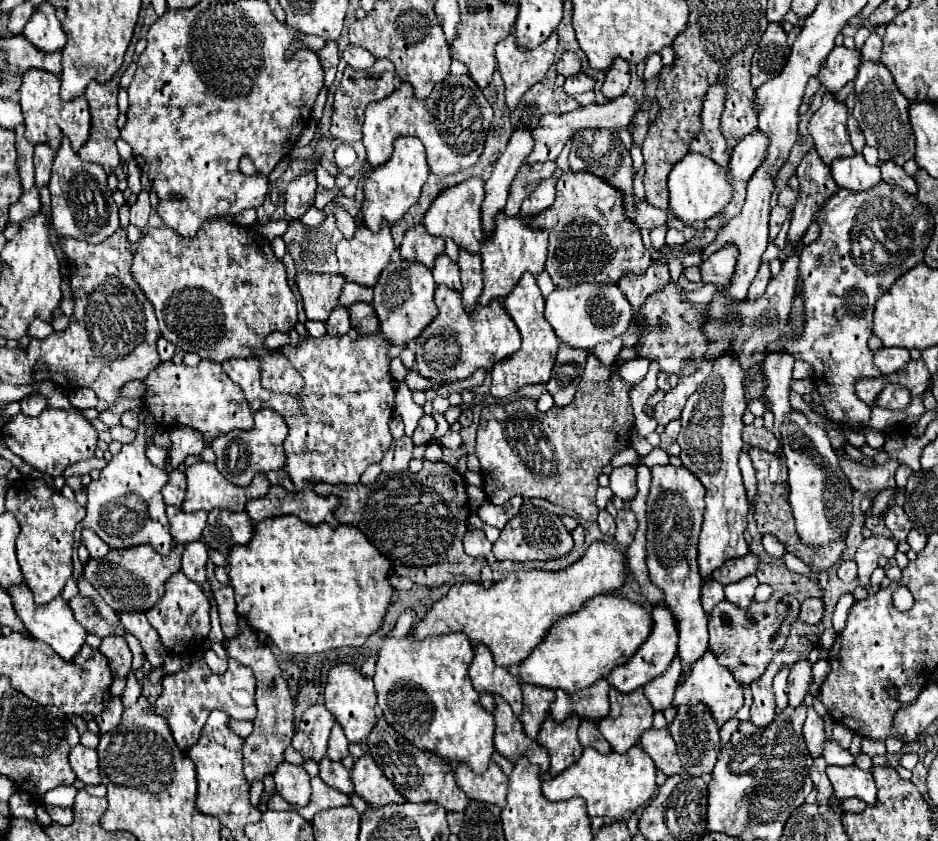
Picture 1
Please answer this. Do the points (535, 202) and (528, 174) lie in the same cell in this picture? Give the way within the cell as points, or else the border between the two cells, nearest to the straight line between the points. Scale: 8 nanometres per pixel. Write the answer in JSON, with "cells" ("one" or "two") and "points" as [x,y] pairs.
{"cells":"two","points":[[521,213],[523,201],[529,197],[533,189],[536,189],[542,180],[548,179],[553,175],[556,167]]}

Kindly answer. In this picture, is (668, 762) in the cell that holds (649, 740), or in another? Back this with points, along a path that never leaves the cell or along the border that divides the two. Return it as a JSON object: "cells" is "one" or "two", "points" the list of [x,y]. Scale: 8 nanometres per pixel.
{"cells":"one","points":[[657,754]]}

